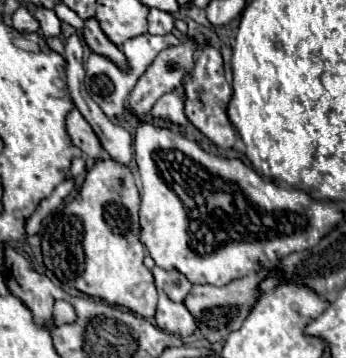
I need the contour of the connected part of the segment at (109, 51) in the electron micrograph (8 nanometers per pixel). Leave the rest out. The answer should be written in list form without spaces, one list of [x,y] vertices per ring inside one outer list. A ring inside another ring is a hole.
[[[86,19],[84,21],[84,27],[82,27],[82,37],[86,41],[86,45],[98,53],[98,55],[104,55],[104,57],[110,57],[118,67],[126,69],[126,57],[124,53],[116,47],[116,45],[110,45],[110,39],[102,33],[100,25],[96,19]]]

